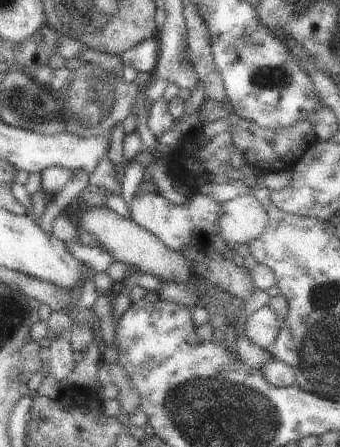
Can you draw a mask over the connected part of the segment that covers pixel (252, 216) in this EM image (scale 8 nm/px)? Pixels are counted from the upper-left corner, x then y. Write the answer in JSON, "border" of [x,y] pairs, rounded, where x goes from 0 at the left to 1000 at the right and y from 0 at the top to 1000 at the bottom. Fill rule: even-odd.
{"border":[[[724,434],[662,450],[653,456],[653,470],[644,485],[647,526],[668,544],[674,539],[697,541],[697,546],[729,544],[785,512],[788,474],[771,452],[762,452],[762,445],[744,436]]]}

